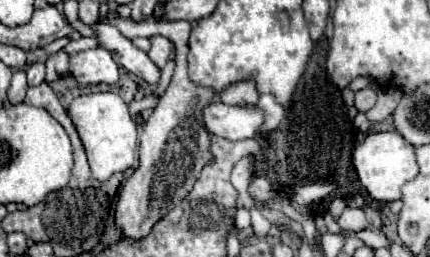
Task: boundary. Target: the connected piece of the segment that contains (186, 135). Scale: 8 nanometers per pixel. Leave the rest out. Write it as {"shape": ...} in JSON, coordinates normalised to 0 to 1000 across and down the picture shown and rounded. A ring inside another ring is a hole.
{"shape":[[[249,74],[249,89],[267,97],[295,152],[314,144],[351,144],[379,136],[398,152],[412,183],[412,261],[402,307],[347,455],[333,518],[328,518],[328,580],[323,580],[323,650],[291,704],[277,743],[277,782],[267,813],[267,883],[281,899],[281,922],[295,930],[333,930],[351,907],[360,868],[379,852],[398,813],[407,813],[449,735],[467,658],[486,626],[486,518],[467,471],[467,424],[500,393],[500,362],[491,346],[467,346],[440,315],[435,292],[435,152],[444,121],[444,89],[435,82],[333,82],[314,89],[309,74]]]}

